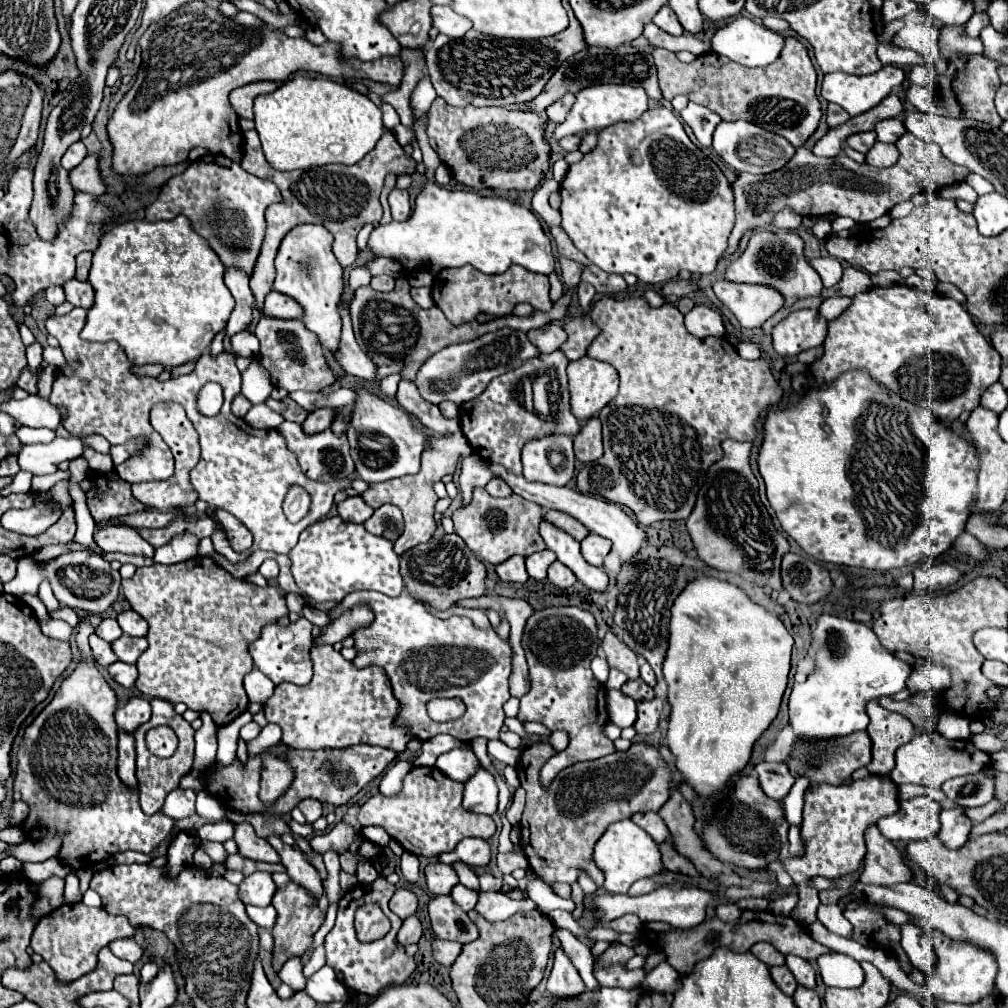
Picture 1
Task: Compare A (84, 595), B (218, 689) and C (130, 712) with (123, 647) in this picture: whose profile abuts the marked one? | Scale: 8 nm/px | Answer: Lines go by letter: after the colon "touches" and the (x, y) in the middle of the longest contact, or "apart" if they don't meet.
A: apart
B: touches (144, 650)
C: apart

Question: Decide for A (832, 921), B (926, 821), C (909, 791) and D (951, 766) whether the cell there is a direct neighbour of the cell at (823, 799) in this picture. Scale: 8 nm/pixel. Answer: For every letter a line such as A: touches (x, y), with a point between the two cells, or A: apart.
A: touches (816, 911)
B: touches (890, 813)
C: touches (897, 793)
D: touches (892, 781)

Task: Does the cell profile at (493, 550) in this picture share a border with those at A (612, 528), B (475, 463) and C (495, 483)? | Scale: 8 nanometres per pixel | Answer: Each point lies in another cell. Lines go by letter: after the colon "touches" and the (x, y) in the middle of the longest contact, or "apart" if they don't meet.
A: touches (529, 500)
B: touches (472, 494)
C: touches (495, 496)

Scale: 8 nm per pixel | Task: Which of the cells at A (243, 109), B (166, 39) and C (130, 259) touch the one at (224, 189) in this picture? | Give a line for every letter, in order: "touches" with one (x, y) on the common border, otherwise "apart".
A: apart
B: touches (224, 156)
C: touches (192, 231)

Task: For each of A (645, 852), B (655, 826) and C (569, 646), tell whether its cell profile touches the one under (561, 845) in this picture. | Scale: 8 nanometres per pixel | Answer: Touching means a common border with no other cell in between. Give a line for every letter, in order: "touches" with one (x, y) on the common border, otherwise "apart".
A: touches (595, 843)
B: touches (644, 812)
C: touches (567, 766)

